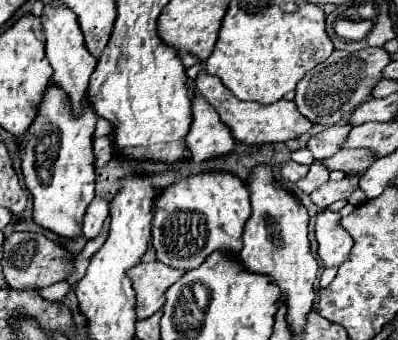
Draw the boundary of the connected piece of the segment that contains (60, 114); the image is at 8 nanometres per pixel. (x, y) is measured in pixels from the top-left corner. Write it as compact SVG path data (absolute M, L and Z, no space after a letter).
M50 86L40 114L28 128L26 136L20 140L20 158L24 184L34 198L32 218L38 226L62 236L78 238L82 234L82 218L88 204L94 200L94 126L98 116L88 106L80 116L72 116L72 106L68 94L58 86Z

